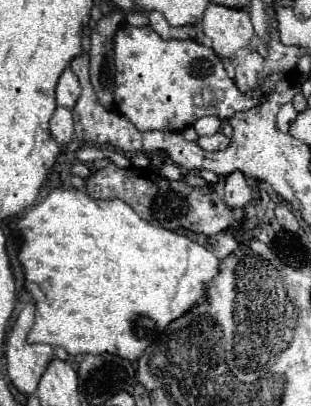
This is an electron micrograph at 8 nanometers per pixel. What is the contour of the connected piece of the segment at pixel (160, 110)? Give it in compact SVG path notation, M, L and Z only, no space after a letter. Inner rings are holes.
M123 25L115 39L115 103L117 111L125 115L139 131L183 131L191 127L203 115L217 115L221 119L229 119L233 113L249 109L257 103L259 93L247 97L239 93L235 83L227 77L223 61L213 53L211 47L203 47L195 41L165 41L161 39L149 25L133 27Z

